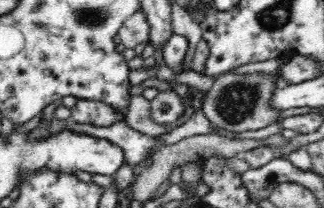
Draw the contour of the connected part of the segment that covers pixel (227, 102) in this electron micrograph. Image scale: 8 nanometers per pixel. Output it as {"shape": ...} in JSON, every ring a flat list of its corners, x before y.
{"shape":[[262,72,252,74,223,73,217,77,213,87,203,96,203,114,211,125,231,132,261,130,275,122,280,112,269,105,271,94,277,88,271,75]]}

